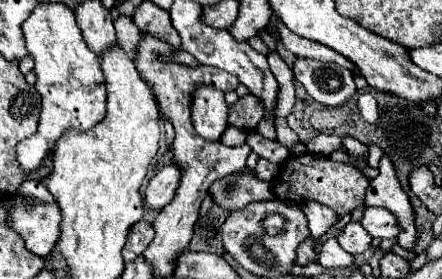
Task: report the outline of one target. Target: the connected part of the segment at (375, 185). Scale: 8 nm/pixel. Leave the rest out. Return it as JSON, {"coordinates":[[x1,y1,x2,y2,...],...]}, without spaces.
{"coordinates":[[383,154,383,158,379,160,379,176,369,180,365,192,365,206,383,206,389,212,393,212,401,228,401,234,397,236,397,244,407,252,415,252,415,242,417,242,417,230,413,226,415,212,409,202,409,196,403,192,395,176,393,164,387,158,387,154]]}

